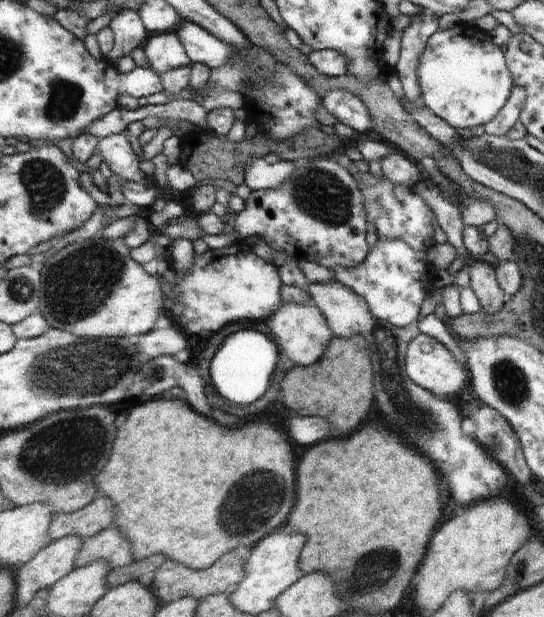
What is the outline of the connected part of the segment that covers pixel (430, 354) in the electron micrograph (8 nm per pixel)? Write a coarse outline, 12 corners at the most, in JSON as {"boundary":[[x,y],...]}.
{"boundary":[[439,340],[409,343],[406,372],[416,384],[461,396],[469,369]]}

